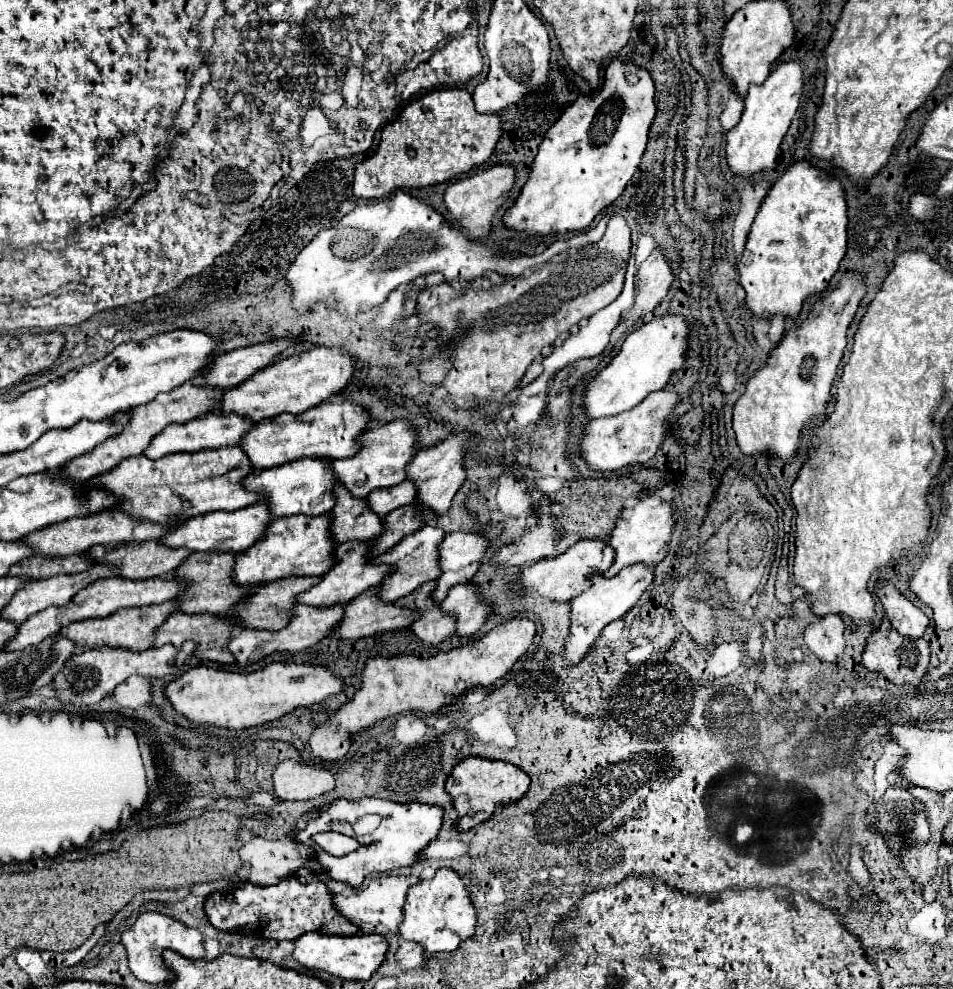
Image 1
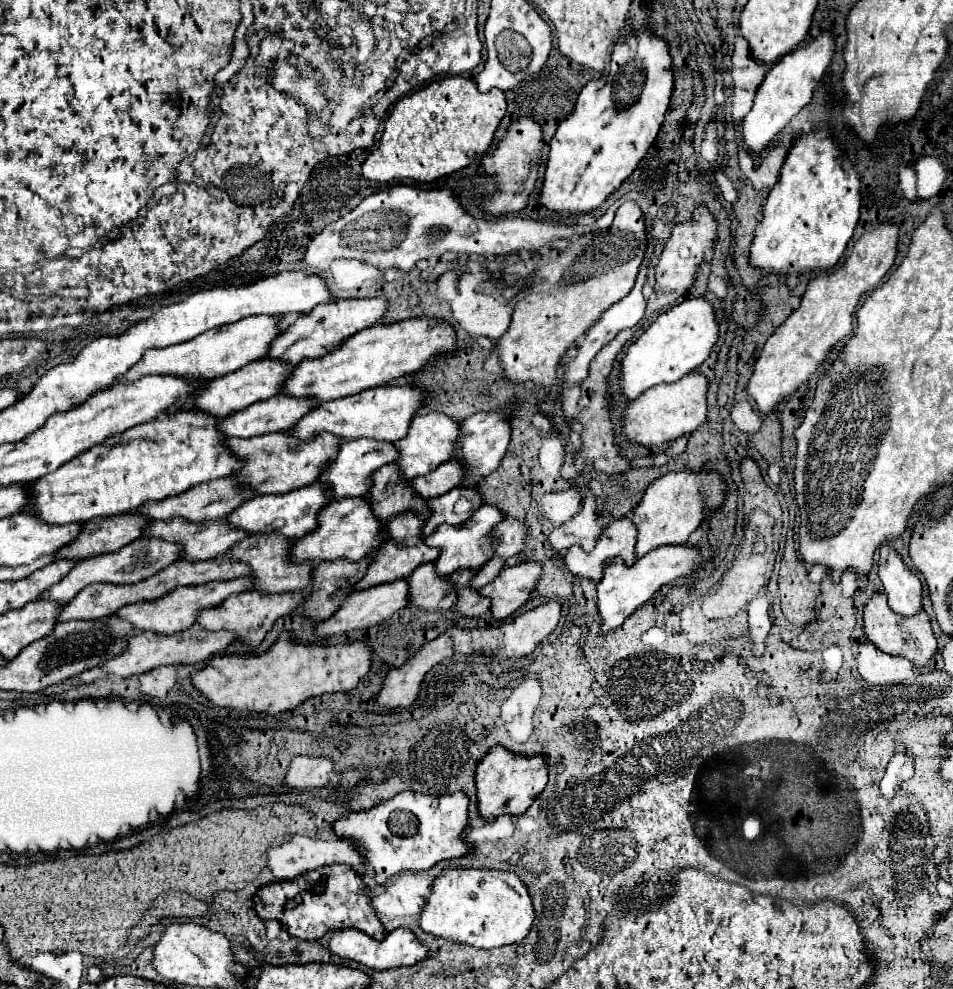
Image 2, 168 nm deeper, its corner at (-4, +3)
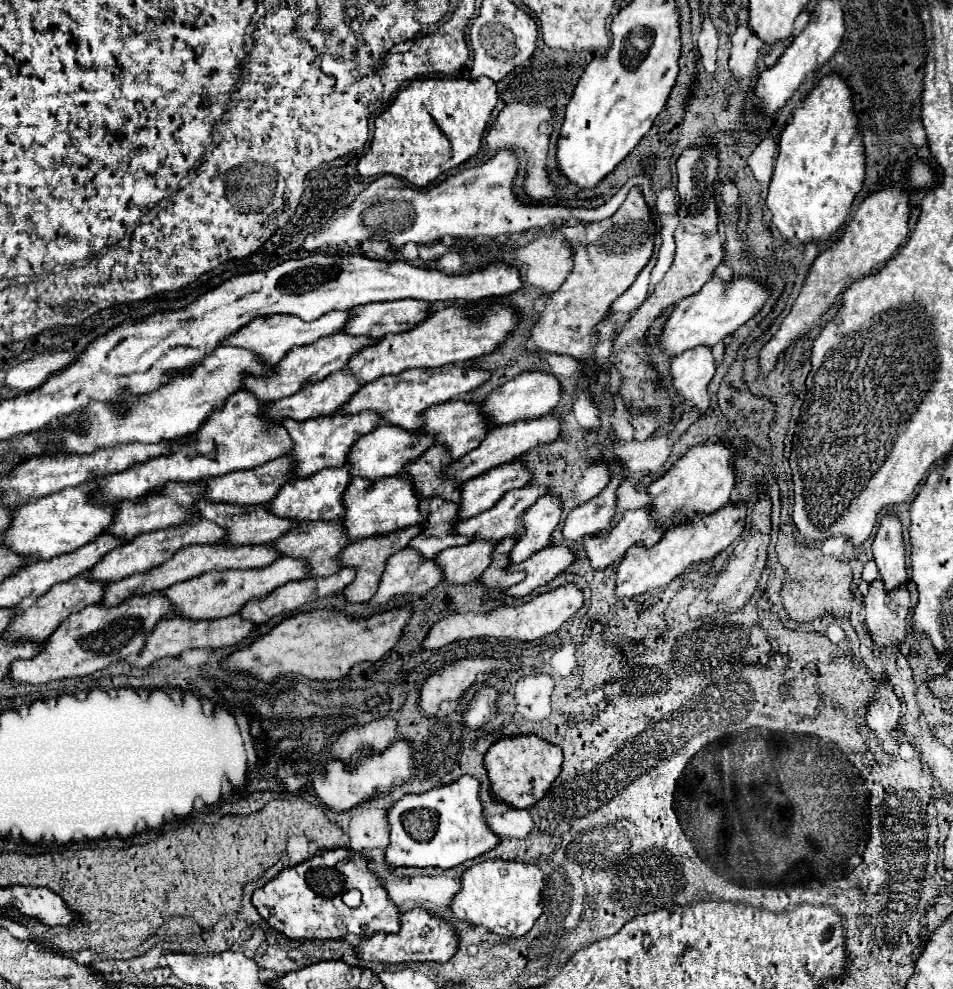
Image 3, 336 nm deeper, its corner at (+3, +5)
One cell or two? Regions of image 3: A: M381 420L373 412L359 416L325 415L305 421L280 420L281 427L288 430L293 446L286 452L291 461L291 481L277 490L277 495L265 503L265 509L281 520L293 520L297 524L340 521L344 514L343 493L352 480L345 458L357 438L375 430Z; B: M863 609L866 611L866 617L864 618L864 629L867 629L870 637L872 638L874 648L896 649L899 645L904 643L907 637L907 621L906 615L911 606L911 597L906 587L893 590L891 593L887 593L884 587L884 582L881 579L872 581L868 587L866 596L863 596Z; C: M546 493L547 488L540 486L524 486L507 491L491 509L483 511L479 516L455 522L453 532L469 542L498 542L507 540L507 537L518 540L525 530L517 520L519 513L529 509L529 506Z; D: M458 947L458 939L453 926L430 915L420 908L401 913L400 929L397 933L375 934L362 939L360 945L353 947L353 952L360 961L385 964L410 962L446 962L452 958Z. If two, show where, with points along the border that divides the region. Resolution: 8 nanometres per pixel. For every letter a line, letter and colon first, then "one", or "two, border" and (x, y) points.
A: two, border (344, 466), (323, 468), (311, 476), (293, 478), (291, 480)
B: one
C: one
D: one

